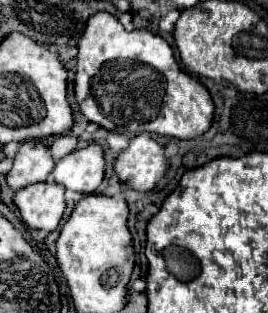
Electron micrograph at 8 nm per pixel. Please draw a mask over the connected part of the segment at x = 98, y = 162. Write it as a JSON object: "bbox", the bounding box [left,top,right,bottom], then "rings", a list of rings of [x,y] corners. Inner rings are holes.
{"bbox":[52,144,104,194],"rings":[[[98,144],[74,150],[60,158],[52,170],[52,180],[78,194],[94,192],[104,178],[104,156]]]}

